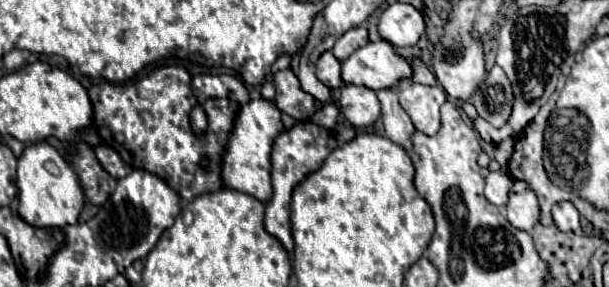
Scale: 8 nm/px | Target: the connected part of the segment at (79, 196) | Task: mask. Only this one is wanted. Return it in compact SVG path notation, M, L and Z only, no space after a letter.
M34 142L24 148L22 156L18 158L18 176L16 186L20 190L20 208L18 214L36 228L48 226L68 226L76 224L78 216L84 208L84 190L76 170L72 168L70 160L62 156L58 148L48 142Z

